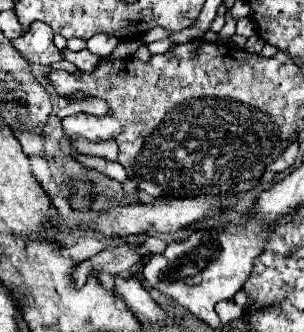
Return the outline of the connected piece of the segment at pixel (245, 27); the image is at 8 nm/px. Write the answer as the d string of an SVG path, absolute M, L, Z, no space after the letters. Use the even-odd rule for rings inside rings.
M240 18L240 20L238 20L238 24L236 24L236 32L238 32L240 36L250 38L250 36L254 36L254 34L256 34L256 26L252 24L252 20L250 20L250 18Z

